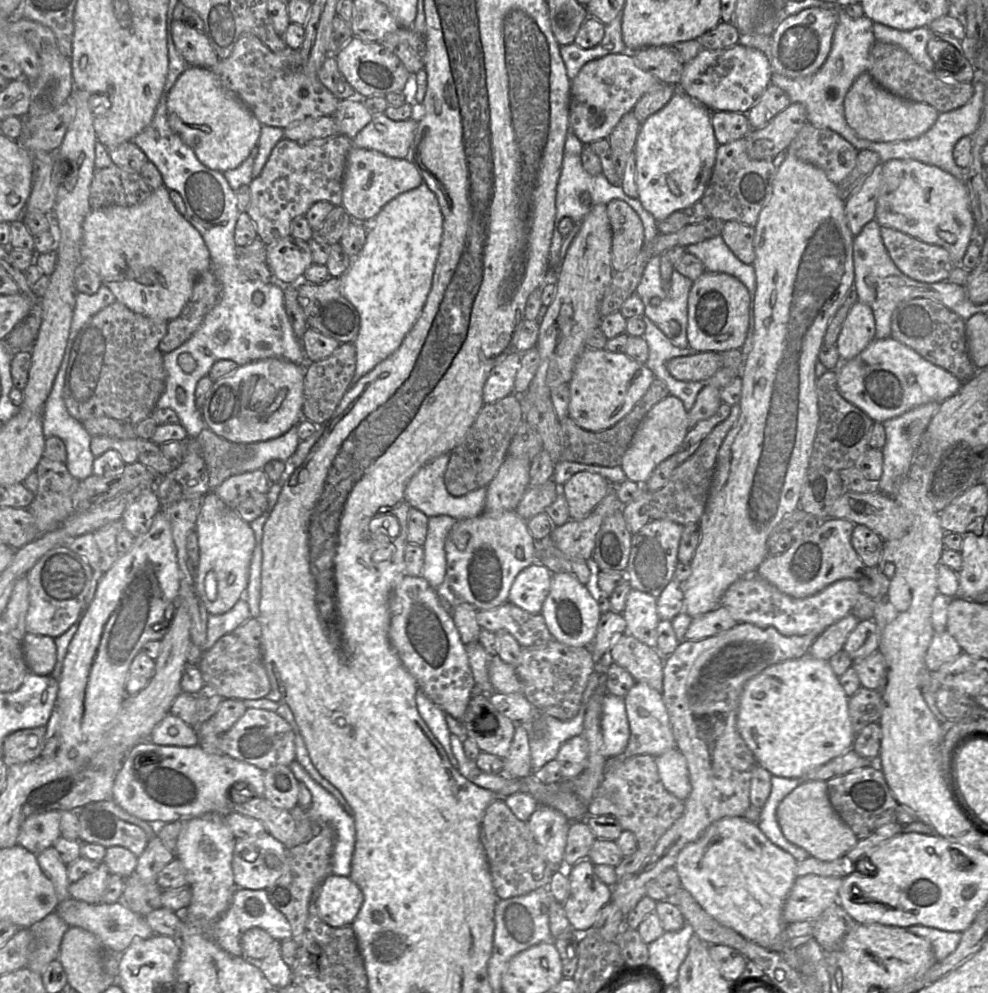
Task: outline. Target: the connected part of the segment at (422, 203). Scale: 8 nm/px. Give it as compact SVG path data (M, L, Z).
M424 181L418 187L389 201L368 224L362 250L352 259L347 271L340 276L341 293L355 307L360 317L359 332L353 342L356 369L351 386L390 356L418 319L431 289L442 233L443 216L438 200Z

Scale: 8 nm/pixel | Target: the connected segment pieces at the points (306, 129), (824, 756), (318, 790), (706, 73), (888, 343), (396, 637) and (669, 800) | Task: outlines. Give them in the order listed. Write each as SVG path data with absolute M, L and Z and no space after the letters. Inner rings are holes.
M332 116L306 118L284 129L284 138L297 143L307 143L337 134L338 128Z
M806 654L797 659L785 660L765 668L761 673L748 680L744 686L737 715L737 730L748 748L752 751L758 766L763 767L772 775L783 778L802 778L810 770L824 765L830 760L850 750L855 740L855 733L850 720L849 699L840 684L839 677L833 672L829 661L821 660Z
M296 759L289 765L289 768L297 780L305 784L312 797L309 808L303 808L300 805L297 805L289 812L294 817L295 821L308 819L315 824L319 824L320 826L330 825L332 827L335 832L332 855L332 874L349 876L351 872L352 855L355 847L355 823L353 817L341 807L332 794L325 790L309 775L309 773Z
M739 43L724 49L702 49L692 60L683 64L679 88L711 112L745 113L760 99L771 83L773 70L770 60L760 50Z
M893 337L874 339L851 360L841 361L836 370L839 393L865 412L874 422L884 422L929 403L943 402L956 394L963 381L923 358Z
M405 575L393 589L389 598L389 640L406 670L413 676L419 690L445 714L463 720L468 702L475 686L465 645L454 624L452 610L442 603L436 589L422 576Z
M640 754L640 755L635 755L630 758L627 758L623 762L615 765L612 769L608 769L606 771L601 784L599 785L599 787L595 791L591 801L587 805L586 813L587 813L587 816L611 816L611 817L615 818L618 821L618 823L623 831L630 831L633 833L633 835L636 838L638 848L641 848L643 850L653 850L656 843L660 839L660 837L683 814L684 810L685 810L684 801L678 799L677 797L675 797L674 795L669 793L665 789L663 783L661 782L659 774L658 774L657 765L655 763L655 757L653 757L651 755L647 755L647 754Z

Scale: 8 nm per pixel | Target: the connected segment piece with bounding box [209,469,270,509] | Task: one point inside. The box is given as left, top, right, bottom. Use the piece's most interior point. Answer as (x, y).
(232, 490)

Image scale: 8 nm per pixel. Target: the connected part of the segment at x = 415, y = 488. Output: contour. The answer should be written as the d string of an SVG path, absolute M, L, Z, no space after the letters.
M450 453L442 454L417 471L405 488L405 498L407 502L410 507L420 510L427 517L447 515L456 520L462 520L483 513L486 501L486 487L475 489L459 497L455 497L447 491L444 475L450 460L450 455Z

